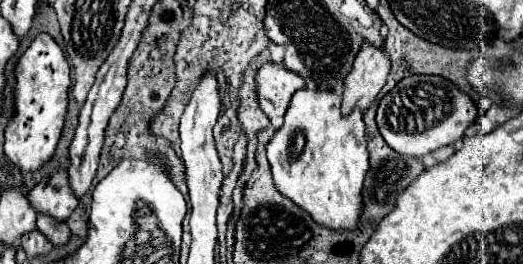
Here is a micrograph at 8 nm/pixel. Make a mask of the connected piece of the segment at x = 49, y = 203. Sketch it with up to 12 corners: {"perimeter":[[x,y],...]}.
{"perimeter":[[57,169],[31,189],[37,213],[59,221],[79,203],[67,169]]}

